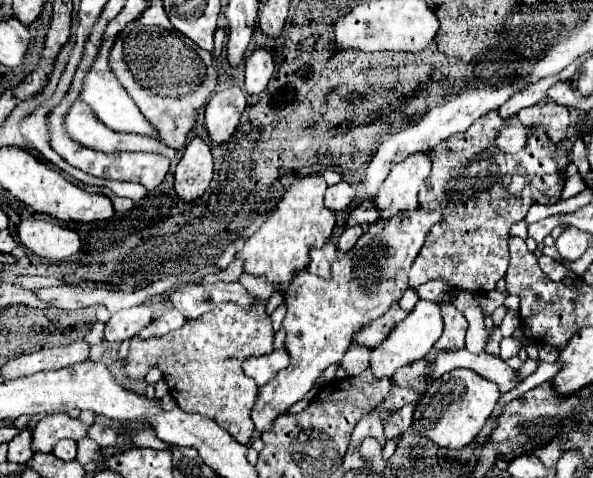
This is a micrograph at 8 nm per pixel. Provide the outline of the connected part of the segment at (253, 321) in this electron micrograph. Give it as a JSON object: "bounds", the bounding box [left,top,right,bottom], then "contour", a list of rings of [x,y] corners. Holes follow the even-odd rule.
{"bounds":[124,273,274,445],"contour":[[[242,273],[240,281],[252,297],[260,299],[256,307],[244,309],[234,303],[220,303],[202,317],[188,319],[184,323],[186,327],[210,327],[210,331],[176,329],[162,337],[134,337],[130,339],[130,353],[124,359],[124,369],[128,379],[144,379],[152,367],[158,367],[170,387],[170,395],[182,411],[200,413],[214,419],[238,443],[246,445],[254,433],[250,407],[254,405],[258,385],[244,375],[242,363],[252,355],[266,355],[274,351],[274,329],[264,311],[266,297],[274,293],[274,287],[270,287],[266,279],[252,279],[252,275],[246,273]],[[246,281],[254,281],[254,285],[246,285]]]}

